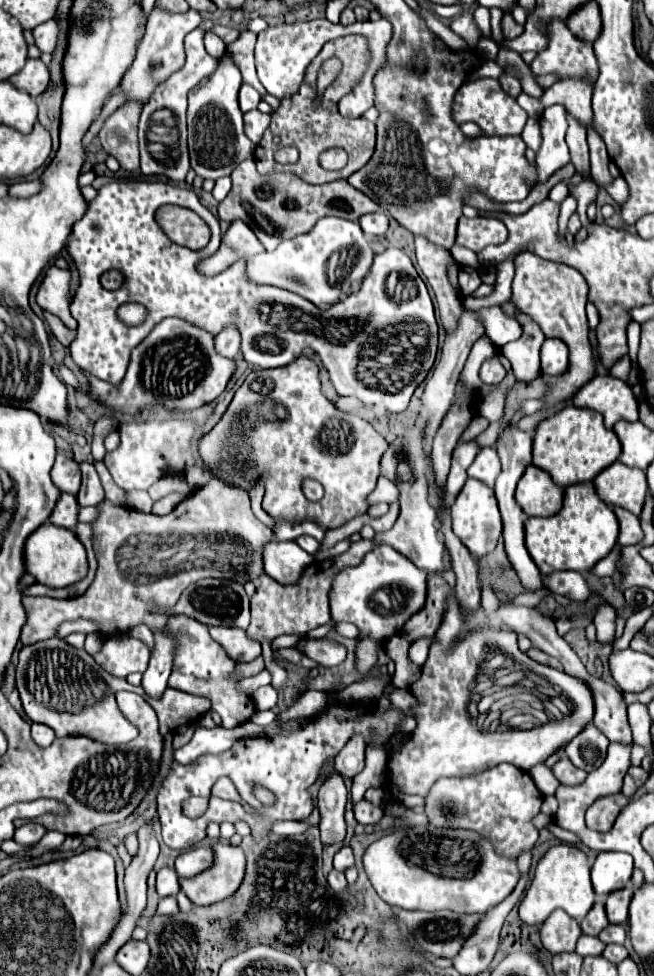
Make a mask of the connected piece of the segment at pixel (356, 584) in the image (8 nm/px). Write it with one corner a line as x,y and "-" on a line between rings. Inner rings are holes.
380,544
370,550
360,566
348,567
334,577
332,592
330,592
330,610
336,622
352,622
360,630
360,640
356,644
356,670
360,674
368,674
378,662
378,646
382,640
398,634
402,624
424,608
426,602
426,578
428,572
414,566
406,556
388,544
-
400,586
410,592
404,598
404,604
394,604
388,588

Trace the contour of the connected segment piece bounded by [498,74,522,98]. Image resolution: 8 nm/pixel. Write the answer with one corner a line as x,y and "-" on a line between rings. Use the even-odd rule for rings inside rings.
502,74
502,76
498,78
498,82
500,82
500,84
502,84
502,88
506,88
506,92
508,92
510,96
514,96
514,98
522,92
522,88
520,88
518,80
516,80
514,76
510,76
510,74

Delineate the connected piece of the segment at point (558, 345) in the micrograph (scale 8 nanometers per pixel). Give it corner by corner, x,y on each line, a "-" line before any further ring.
546,338
542,344
542,374
546,376
560,376
568,370
568,348
562,340

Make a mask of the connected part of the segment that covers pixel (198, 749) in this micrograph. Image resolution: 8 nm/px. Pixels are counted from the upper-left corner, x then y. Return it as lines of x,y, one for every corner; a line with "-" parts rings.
252,722
240,724
236,728
198,726
192,740
186,746
182,746
180,750
176,750
174,758
180,764
188,764
190,760
198,760
198,756
202,756
202,754
218,754
218,752
228,750
230,744
234,744
234,740
248,738
248,736
260,736
260,734
264,734
264,728
260,728

